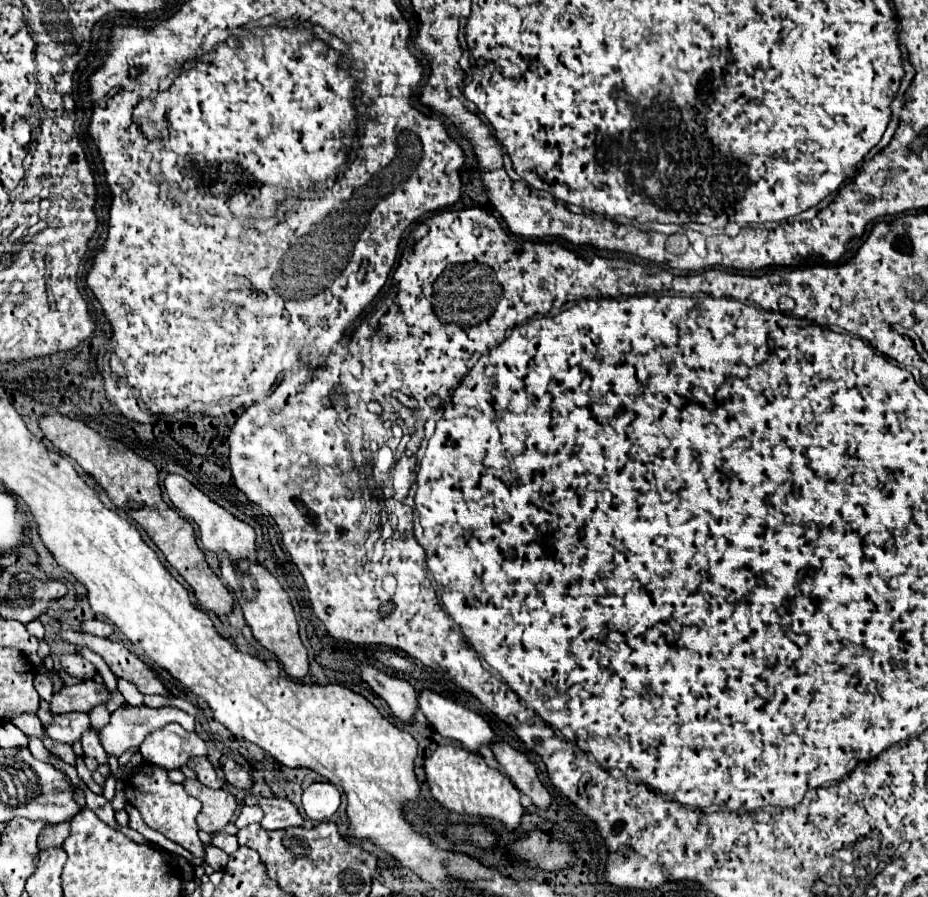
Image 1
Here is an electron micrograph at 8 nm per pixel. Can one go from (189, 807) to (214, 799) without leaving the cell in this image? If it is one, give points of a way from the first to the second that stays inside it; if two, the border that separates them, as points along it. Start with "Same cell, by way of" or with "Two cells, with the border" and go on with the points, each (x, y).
Two cells, with the border (182, 783), (184, 790), (202, 803), (202, 809), (196, 818), (199, 829)

